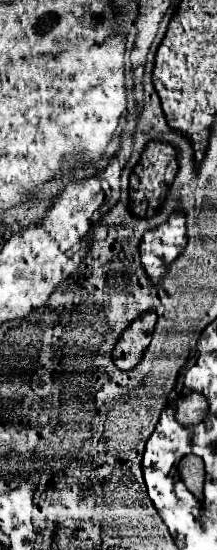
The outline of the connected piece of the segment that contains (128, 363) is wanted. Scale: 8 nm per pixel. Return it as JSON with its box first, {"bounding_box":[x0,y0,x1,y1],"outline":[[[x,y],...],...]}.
{"bounding_box":[113,312,155,370],"outline":[[[147,312],[119,336],[119,342],[113,348],[113,364],[119,370],[133,370],[141,362],[143,352],[151,342],[155,320],[155,312]]]}

